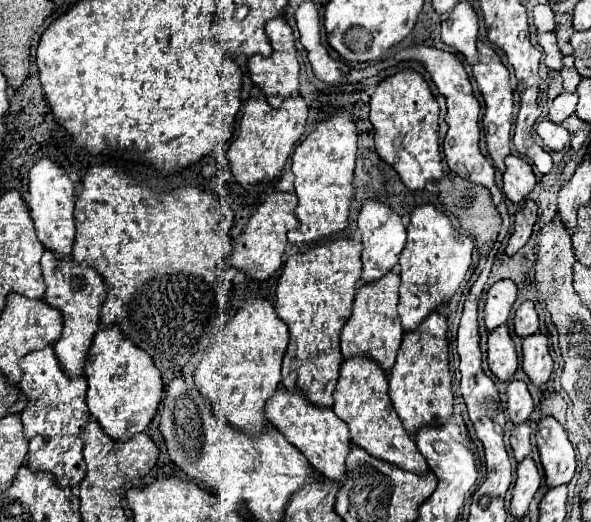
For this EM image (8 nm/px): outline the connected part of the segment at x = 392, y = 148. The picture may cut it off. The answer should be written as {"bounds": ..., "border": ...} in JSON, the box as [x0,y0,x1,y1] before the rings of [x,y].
{"bounds":[370,69,442,189],"border":[[[402,69],[390,77],[386,77],[384,81],[378,83],[376,91],[372,93],[370,99],[370,123],[374,127],[374,141],[376,141],[376,151],[378,155],[390,163],[402,183],[410,189],[424,189],[424,185],[428,181],[438,181],[442,177],[442,157],[440,157],[440,143],[438,143],[438,101],[430,91],[430,85],[426,83],[426,79],[416,73],[414,69]]]}

